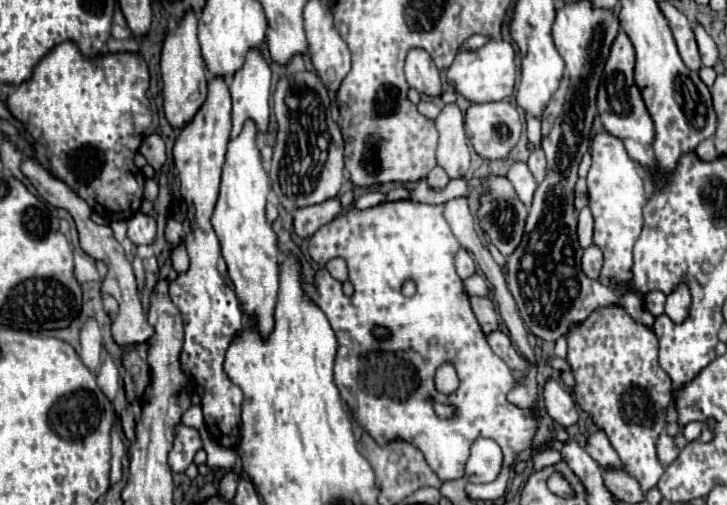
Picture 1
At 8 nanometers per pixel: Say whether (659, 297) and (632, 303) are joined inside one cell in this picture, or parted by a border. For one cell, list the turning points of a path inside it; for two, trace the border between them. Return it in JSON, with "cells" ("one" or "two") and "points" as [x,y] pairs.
{"cells":"two","points":[[643,298],[644,307],[647,309],[647,312],[650,312],[655,317]]}

